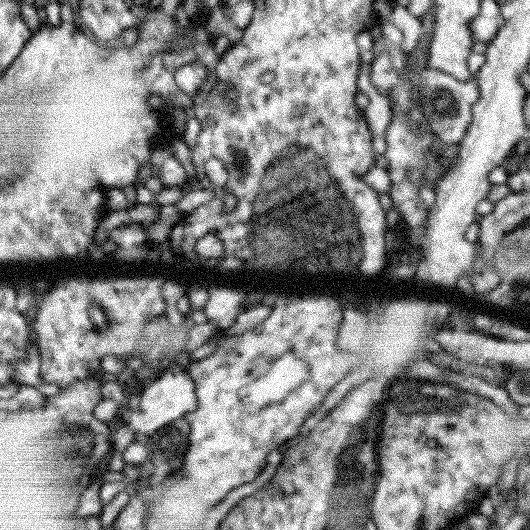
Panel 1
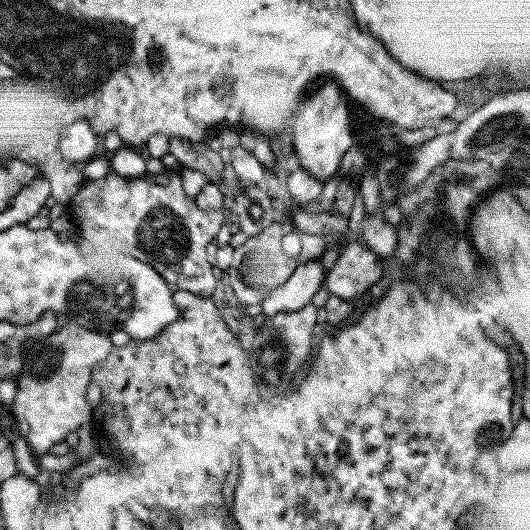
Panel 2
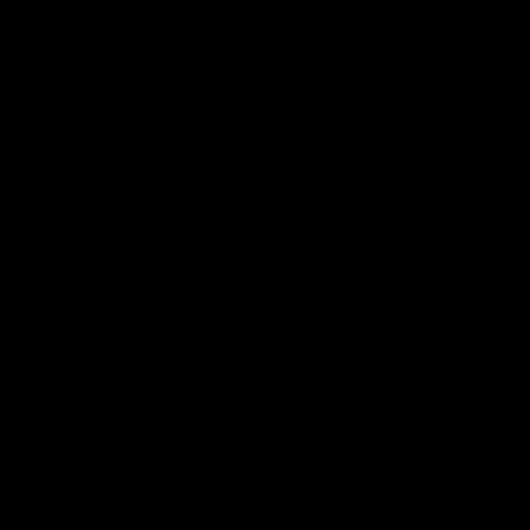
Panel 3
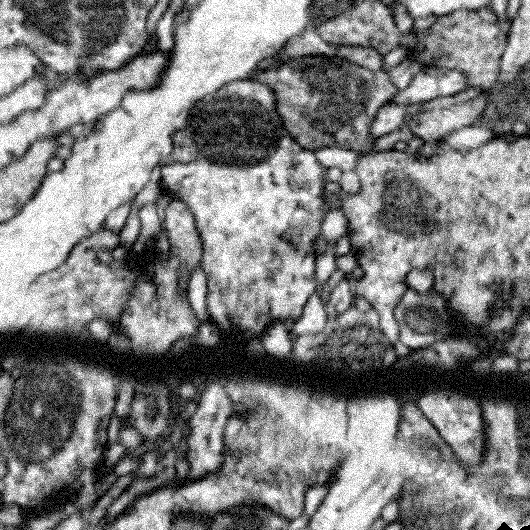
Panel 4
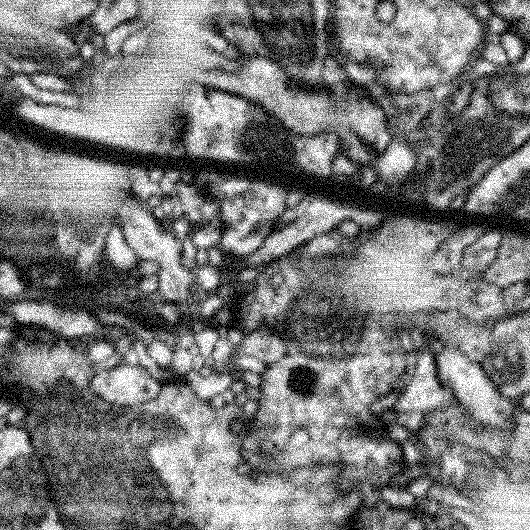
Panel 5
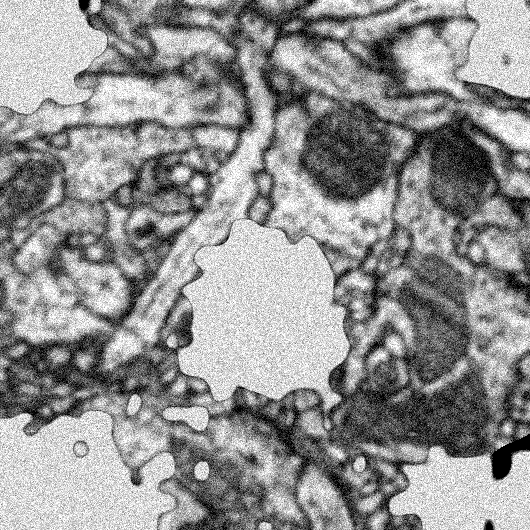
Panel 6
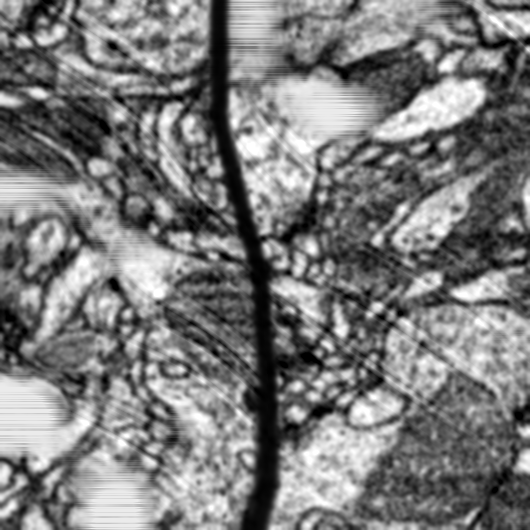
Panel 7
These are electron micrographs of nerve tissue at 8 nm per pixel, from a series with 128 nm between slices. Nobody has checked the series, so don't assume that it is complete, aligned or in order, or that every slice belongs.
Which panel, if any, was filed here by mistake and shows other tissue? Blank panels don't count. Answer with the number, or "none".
2

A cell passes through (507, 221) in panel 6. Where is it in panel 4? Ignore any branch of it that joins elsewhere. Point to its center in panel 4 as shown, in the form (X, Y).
(390, 118)

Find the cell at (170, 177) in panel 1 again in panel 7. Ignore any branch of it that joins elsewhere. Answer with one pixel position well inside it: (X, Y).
(295, 416)

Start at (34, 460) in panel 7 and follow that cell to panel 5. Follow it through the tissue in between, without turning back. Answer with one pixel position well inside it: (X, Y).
(466, 380)

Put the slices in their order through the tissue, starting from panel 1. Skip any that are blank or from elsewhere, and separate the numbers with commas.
1, 7, 5, 6, 4

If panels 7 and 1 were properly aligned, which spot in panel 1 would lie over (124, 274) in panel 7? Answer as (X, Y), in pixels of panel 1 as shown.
(409, 261)

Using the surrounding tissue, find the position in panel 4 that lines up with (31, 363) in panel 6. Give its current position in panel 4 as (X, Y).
(142, 442)

